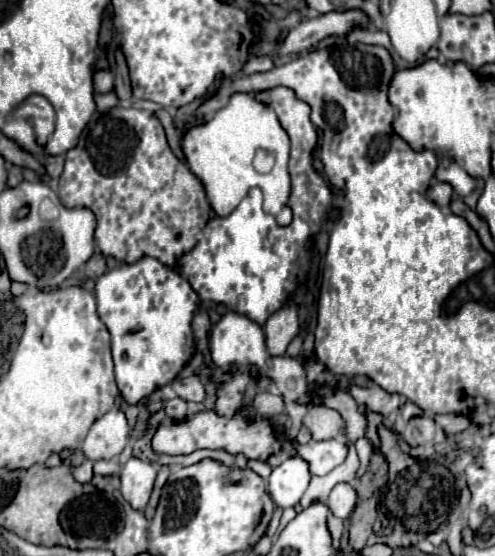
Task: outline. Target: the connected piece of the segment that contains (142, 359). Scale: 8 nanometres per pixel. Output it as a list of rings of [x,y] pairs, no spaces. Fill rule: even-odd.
[[[144,257],[134,265],[106,271],[96,281],[96,299],[98,315],[112,337],[118,389],[124,401],[138,405],[154,389],[170,383],[192,359],[196,351],[192,315],[198,305],[198,295],[180,273],[152,257]]]

